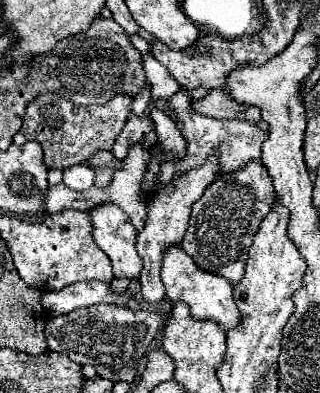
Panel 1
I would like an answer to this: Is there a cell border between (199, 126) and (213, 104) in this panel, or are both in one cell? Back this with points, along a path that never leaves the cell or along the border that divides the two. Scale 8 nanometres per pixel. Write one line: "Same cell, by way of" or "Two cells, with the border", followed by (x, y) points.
Two cells, with the border (191, 100), (191, 110), (198, 115), (226, 121), (247, 121), (257, 125)

